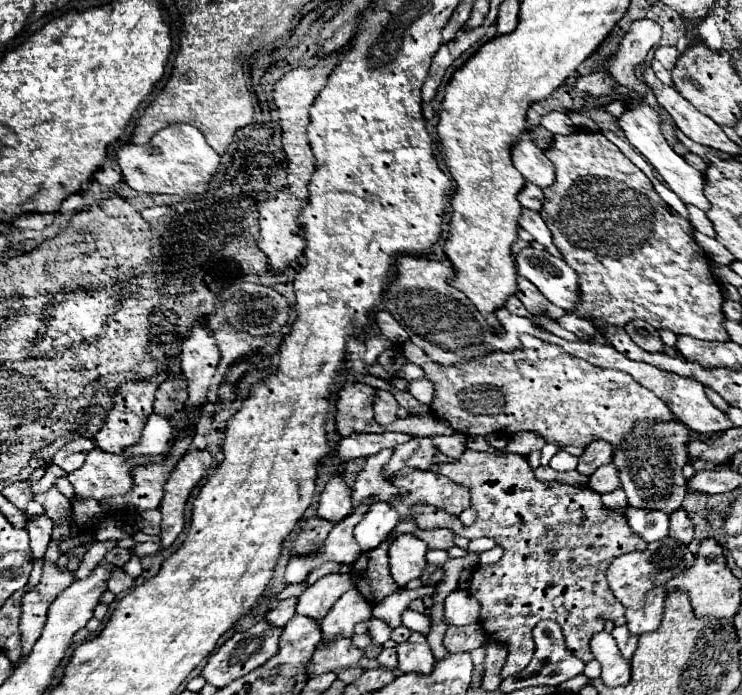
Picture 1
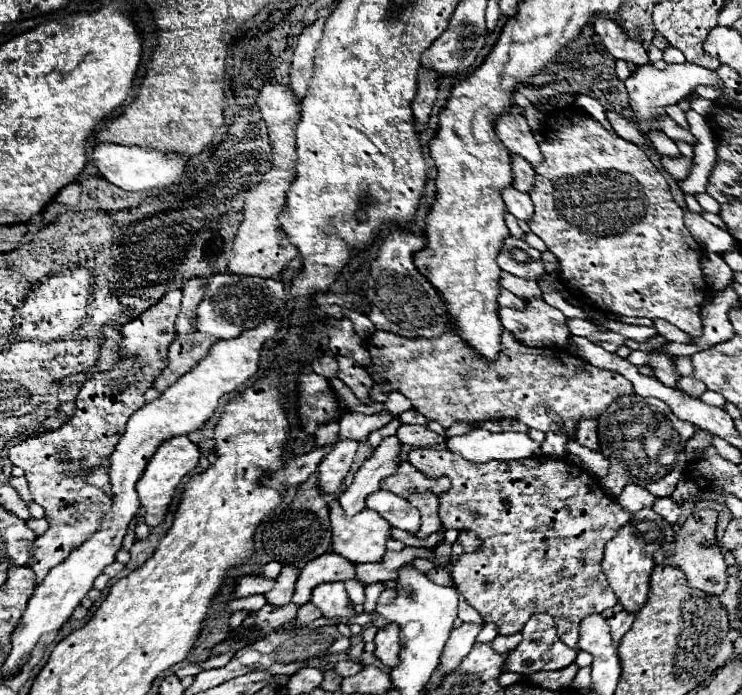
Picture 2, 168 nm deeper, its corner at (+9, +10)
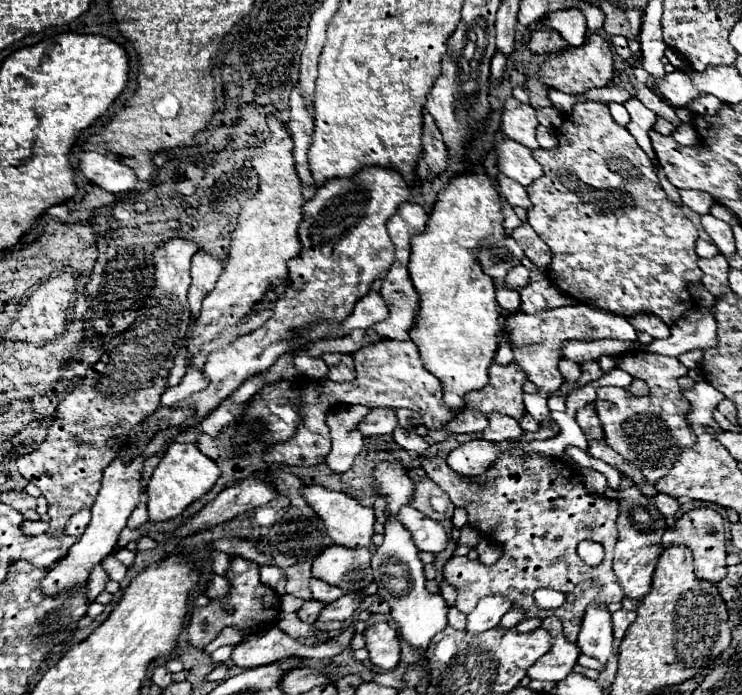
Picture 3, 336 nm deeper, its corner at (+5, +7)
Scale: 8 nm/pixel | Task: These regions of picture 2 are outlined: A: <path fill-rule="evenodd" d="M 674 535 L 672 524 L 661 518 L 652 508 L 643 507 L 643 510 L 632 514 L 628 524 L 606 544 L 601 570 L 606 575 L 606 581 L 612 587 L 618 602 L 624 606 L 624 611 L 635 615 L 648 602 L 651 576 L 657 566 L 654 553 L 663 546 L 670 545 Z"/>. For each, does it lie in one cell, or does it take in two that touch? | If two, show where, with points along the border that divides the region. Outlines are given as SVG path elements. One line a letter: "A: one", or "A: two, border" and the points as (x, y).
A: one

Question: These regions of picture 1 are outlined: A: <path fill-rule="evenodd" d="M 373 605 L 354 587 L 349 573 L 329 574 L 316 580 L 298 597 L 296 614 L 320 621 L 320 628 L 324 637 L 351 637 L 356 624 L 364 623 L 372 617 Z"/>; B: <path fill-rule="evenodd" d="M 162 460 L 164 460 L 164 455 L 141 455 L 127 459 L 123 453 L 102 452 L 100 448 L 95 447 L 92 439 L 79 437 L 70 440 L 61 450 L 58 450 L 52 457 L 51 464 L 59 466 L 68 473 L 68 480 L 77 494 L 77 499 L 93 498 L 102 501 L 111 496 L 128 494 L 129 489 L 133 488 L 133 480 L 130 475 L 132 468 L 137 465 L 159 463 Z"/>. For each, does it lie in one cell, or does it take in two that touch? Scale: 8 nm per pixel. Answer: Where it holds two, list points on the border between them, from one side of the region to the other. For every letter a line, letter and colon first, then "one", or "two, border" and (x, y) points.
A: two, border (354, 587), (345, 591), (330, 606), (320, 621)
B: two, border (95, 447), (84, 457), (84, 461), (79, 467), (68, 473)

